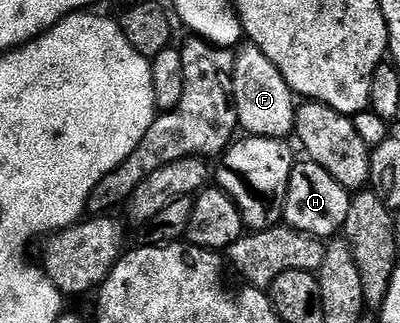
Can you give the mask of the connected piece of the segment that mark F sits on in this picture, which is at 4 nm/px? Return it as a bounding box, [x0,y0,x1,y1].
[235,44,296,140]

